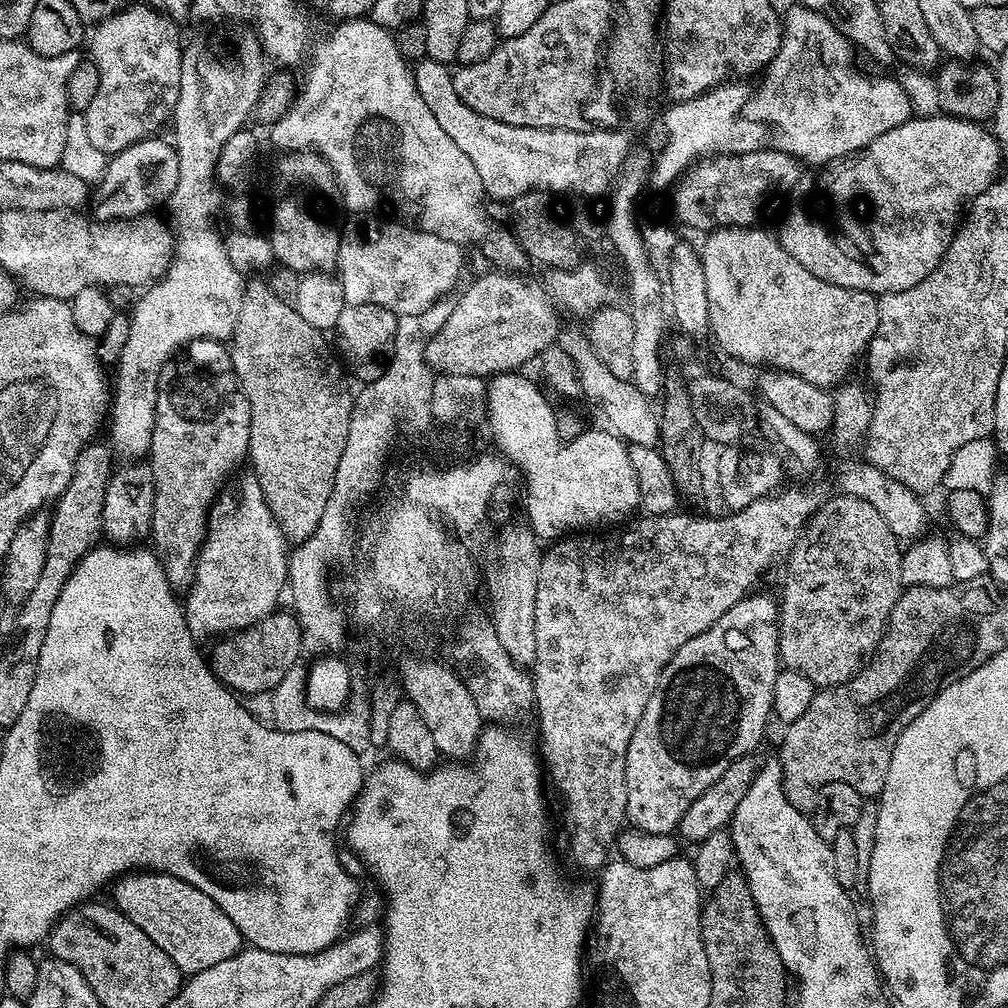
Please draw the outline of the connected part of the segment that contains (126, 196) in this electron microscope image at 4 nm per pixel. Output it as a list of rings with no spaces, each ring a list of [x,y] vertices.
[[[161,138],[140,140],[126,150],[115,153],[107,161],[107,168],[95,187],[90,209],[101,223],[127,220],[130,217],[149,215],[156,207],[165,205],[178,186],[178,154],[171,143]]]

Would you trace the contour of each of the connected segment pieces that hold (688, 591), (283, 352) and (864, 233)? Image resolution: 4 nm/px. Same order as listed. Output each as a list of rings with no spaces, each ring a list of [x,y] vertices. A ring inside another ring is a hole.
[[[766,496],[754,502],[740,512],[729,511],[728,516],[667,516],[641,515],[641,520],[633,519],[615,530],[604,530],[601,536],[596,534],[568,534],[551,545],[552,548],[540,557],[538,570],[538,594],[534,598],[534,650],[536,660],[530,669],[532,694],[534,697],[534,716],[540,719],[540,744],[538,755],[543,767],[552,771],[552,784],[560,791],[560,800],[564,803],[564,836],[568,839],[568,852],[572,860],[580,868],[603,869],[609,863],[608,847],[617,843],[617,837],[626,824],[626,754],[630,750],[630,738],[634,738],[634,730],[642,718],[642,710],[646,710],[646,702],[650,702],[650,694],[654,694],[654,686],[658,686],[658,678],[662,670],[674,658],[674,654],[690,638],[698,638],[730,606],[734,606],[753,591],[752,583],[767,570],[771,564],[779,565],[792,551],[796,537],[804,531],[807,521],[804,516],[780,516],[780,500]]]
[[[258,278],[249,279],[245,283],[242,310],[238,314],[236,328],[230,337],[232,370],[235,372],[236,382],[244,392],[244,397],[250,406],[250,442],[248,443],[247,463],[252,464],[253,469],[251,468],[251,471],[256,477],[258,486],[262,488],[262,494],[270,506],[270,514],[274,514],[282,534],[288,537],[293,545],[297,545],[310,538],[314,530],[317,529],[318,522],[321,521],[322,510],[325,509],[326,502],[329,501],[331,487],[334,486],[335,470],[338,469],[338,462],[341,461],[342,450],[345,449],[346,436],[349,433],[353,393],[348,392],[348,384],[344,381],[345,369],[342,367],[337,353],[332,353],[328,349],[327,342],[324,341],[327,340],[325,333],[319,332],[314,326],[310,326],[310,322],[306,322],[306,318],[302,318],[302,314],[298,314],[289,301],[274,295],[271,287],[265,281],[263,284],[262,281],[254,279]]]
[[[938,114],[938,116],[924,116],[908,120],[902,126],[874,138],[865,148],[859,148],[849,156],[842,156],[827,169],[824,176],[824,189],[813,200],[800,200],[784,216],[784,225],[778,231],[778,239],[781,246],[798,260],[810,272],[828,283],[837,284],[850,290],[866,291],[875,294],[886,292],[905,292],[930,275],[935,268],[944,261],[944,255],[948,247],[955,239],[962,223],[962,213],[971,205],[978,194],[982,194],[1001,175],[1000,141],[991,131],[986,130],[983,123],[976,123],[958,117]]]

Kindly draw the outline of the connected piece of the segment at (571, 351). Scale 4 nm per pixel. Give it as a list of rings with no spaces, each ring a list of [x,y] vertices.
[[[576,328],[569,332],[568,329],[561,331],[558,344],[573,359],[583,399],[600,407],[601,414],[608,419],[607,427],[629,445],[653,447],[660,439],[660,422],[654,408],[652,412],[653,403],[648,397],[637,390],[632,380],[623,380],[611,372],[610,366],[606,366],[606,362],[602,362],[602,358],[592,351],[592,343],[581,329],[580,332]]]

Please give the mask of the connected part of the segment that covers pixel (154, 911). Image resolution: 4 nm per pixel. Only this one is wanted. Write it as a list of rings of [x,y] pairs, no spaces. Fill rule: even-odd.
[[[141,870],[119,877],[111,885],[110,891],[112,891],[110,900],[115,909],[138,926],[159,949],[164,950],[184,974],[210,970],[210,966],[218,966],[218,962],[226,962],[226,958],[241,951],[242,937],[238,926],[234,926],[234,922],[226,918],[226,910],[222,910],[218,902],[214,902],[214,898],[207,896],[203,888],[197,886],[191,879]]]

